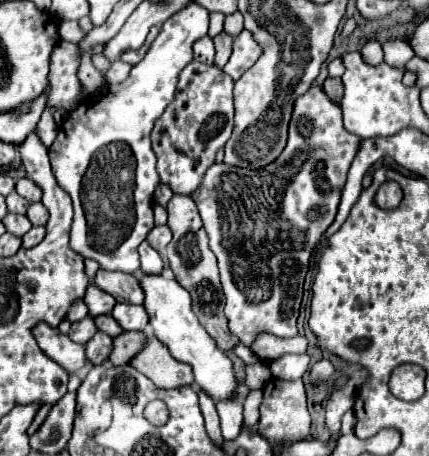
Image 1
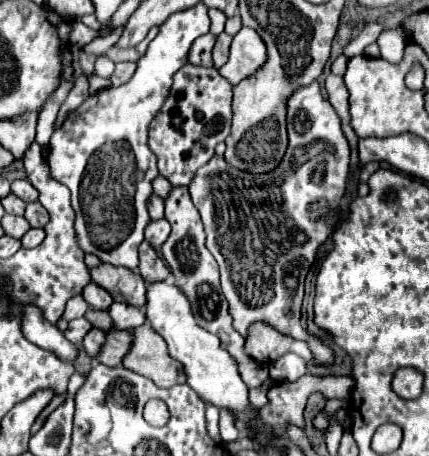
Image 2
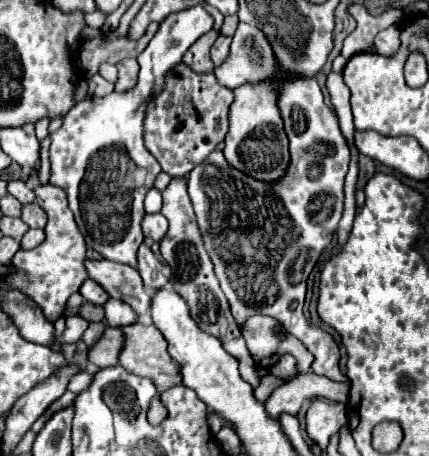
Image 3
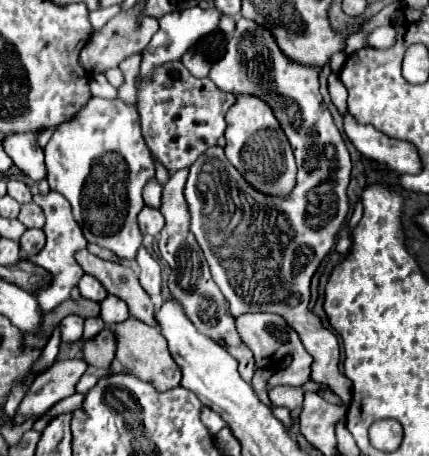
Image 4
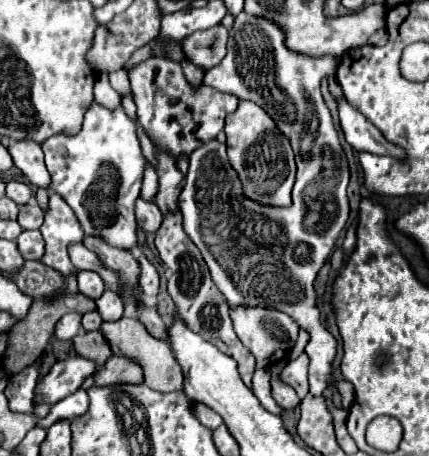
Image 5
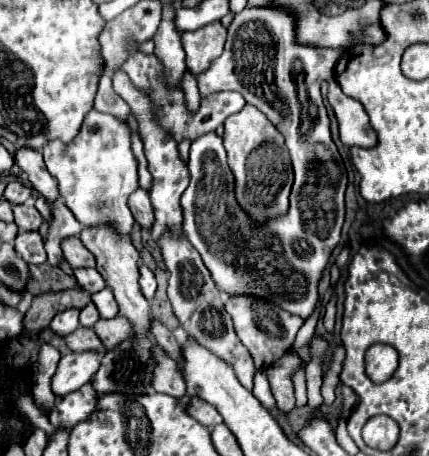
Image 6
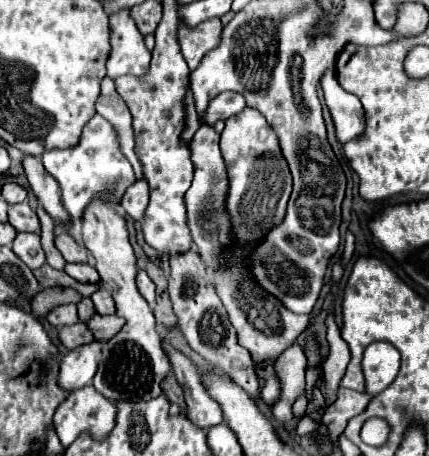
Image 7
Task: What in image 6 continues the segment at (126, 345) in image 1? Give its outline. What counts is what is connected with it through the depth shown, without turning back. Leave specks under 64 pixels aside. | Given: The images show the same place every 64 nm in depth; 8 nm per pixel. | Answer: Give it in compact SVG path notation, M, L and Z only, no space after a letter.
M78 328L76 332L72 332L72 336L64 338L68 348L74 352L98 352L100 356L106 354L106 348L102 344L102 340L96 336L96 332L92 328Z

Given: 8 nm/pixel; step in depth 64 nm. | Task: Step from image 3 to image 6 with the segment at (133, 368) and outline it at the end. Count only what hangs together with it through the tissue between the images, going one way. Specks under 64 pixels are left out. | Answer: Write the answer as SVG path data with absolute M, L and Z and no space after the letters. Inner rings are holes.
M116 316L112 320L98 320L94 324L94 332L100 336L100 340L104 340L104 346L110 350L126 340L136 340L134 328L124 316ZM158 344L150 348L150 354L154 358L154 370L152 370L152 388L162 394L170 394L176 398L184 396L184 378L174 358L170 358Z

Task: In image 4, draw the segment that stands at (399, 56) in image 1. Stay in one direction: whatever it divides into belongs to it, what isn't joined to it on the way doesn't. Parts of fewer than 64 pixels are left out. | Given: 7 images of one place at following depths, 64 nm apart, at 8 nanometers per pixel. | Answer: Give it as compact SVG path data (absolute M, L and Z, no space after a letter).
M380 26L380 28L376 28L370 34L370 38L368 38L368 44L372 48L382 48L382 50L392 48L394 42L396 42L396 30L392 26Z

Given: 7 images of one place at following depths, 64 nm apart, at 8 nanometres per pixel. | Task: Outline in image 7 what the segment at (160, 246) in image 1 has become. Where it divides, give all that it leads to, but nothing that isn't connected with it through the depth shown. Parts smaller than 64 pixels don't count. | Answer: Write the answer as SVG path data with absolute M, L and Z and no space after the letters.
M136 180L136 184L132 184L132 188L128 188L128 192L124 194L122 208L128 212L130 218L140 222L144 220L146 206L148 206L148 184L144 180Z

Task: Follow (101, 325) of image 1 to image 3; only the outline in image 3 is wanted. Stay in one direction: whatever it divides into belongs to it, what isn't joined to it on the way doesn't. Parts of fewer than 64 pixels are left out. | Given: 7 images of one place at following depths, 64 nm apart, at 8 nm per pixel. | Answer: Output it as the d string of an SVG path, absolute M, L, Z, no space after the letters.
M86 304L80 308L80 316L88 322L106 322L104 320L104 308L100 306L94 306L94 304Z

